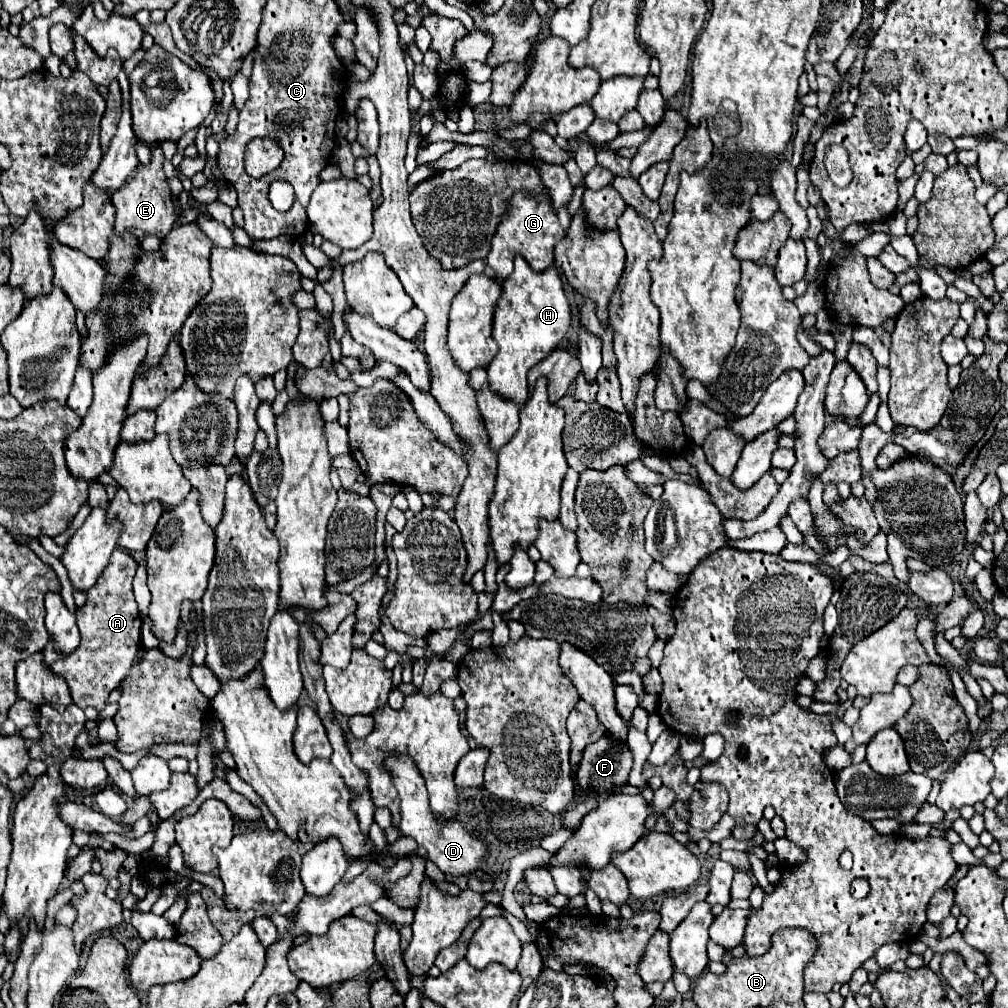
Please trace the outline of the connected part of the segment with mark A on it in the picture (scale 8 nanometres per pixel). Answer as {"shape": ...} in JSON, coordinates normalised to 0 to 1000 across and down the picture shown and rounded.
{"shape":[[[114,545],[104,568],[96,580],[86,586],[86,598],[76,604],[76,622],[80,626],[80,640],[64,654],[51,658],[51,666],[64,674],[72,697],[80,703],[94,701],[98,711],[106,699],[108,688],[128,670],[134,648],[140,642],[140,612],[132,594],[132,572],[136,559],[122,545]]]}

